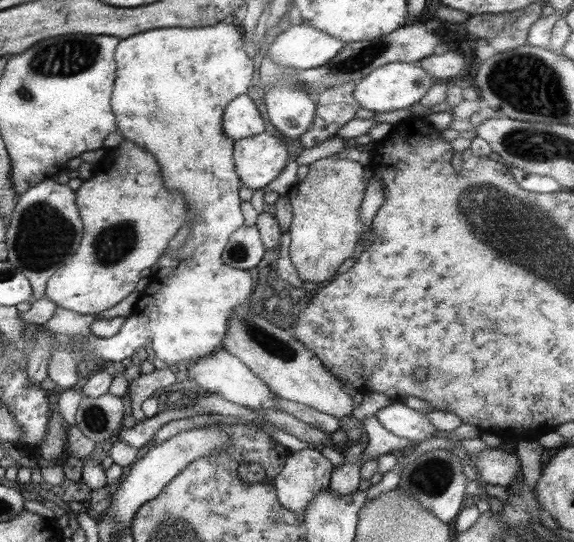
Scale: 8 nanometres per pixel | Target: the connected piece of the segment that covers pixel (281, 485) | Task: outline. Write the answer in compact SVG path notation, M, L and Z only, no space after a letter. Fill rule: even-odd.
M316 449L299 451L310 468L288 468L284 465L274 484L280 504L292 512L303 512L305 516L310 500L330 488L334 465Z

